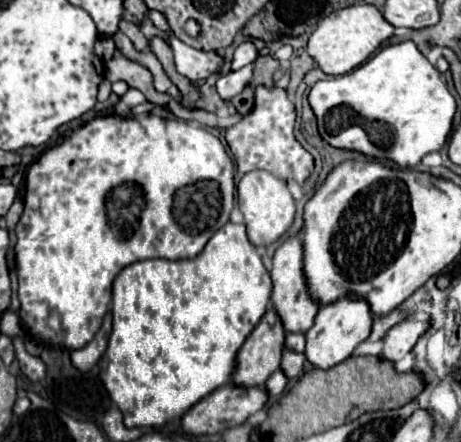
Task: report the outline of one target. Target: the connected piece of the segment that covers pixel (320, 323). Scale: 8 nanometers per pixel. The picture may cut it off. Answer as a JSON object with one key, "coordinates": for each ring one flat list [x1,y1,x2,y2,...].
{"coordinates":[[338,298,318,310,314,326,306,332,306,358,316,366,316,368,332,368,340,362,344,362,348,356,352,356,354,348,364,342,374,324,374,314,364,298]]}

